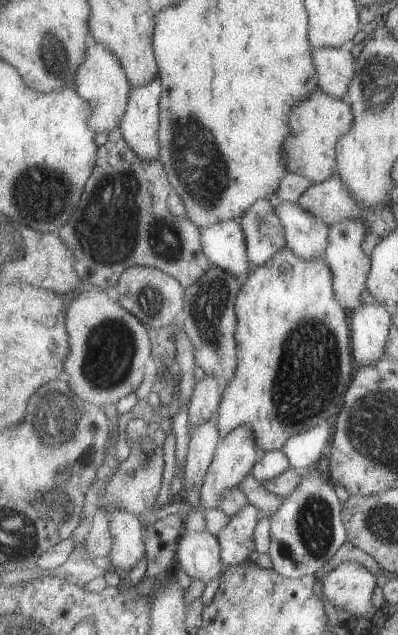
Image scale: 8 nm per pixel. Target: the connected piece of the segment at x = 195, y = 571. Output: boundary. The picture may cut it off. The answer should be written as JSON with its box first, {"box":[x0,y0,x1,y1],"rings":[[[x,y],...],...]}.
{"box":[177,531,226,585],"rings":[[[208,531],[184,534],[178,547],[177,564],[192,579],[201,580],[205,585],[223,575],[226,567],[222,561],[222,549],[217,535]]]}

